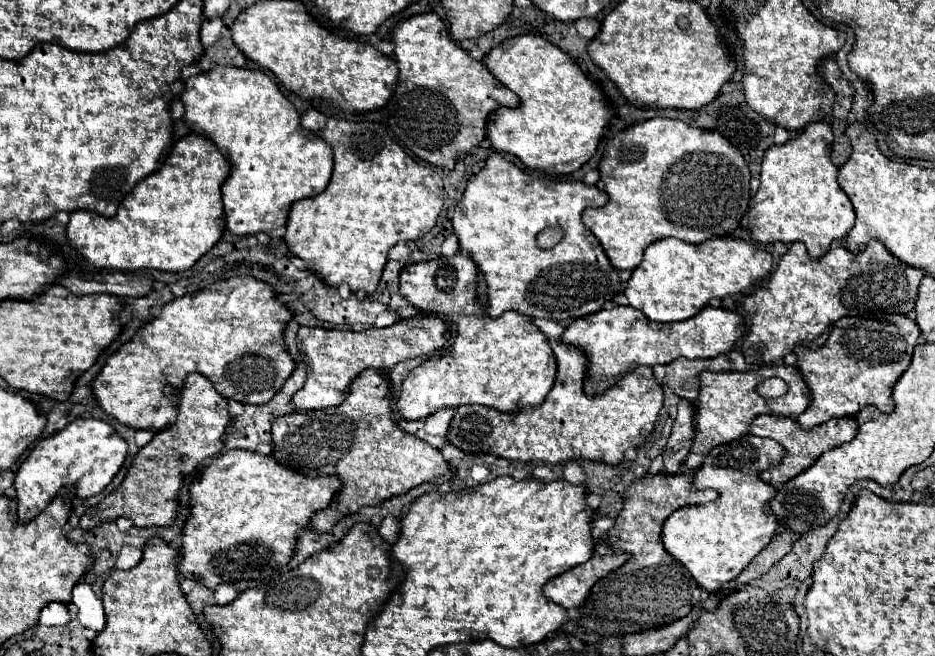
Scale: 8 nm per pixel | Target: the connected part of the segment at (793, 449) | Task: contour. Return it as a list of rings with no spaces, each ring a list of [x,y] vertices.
[[[759,415],[753,425],[751,425],[751,433],[753,435],[761,435],[761,437],[769,437],[779,441],[781,445],[785,445],[787,455],[783,459],[783,463],[777,469],[771,469],[771,483],[787,483],[789,479],[797,477],[801,471],[805,471],[807,467],[811,467],[825,451],[835,449],[841,443],[847,443],[855,437],[857,433],[857,421],[853,417],[841,417],[841,419],[831,419],[823,425],[817,425],[813,429],[799,429],[799,423],[791,417],[783,417],[783,415]]]

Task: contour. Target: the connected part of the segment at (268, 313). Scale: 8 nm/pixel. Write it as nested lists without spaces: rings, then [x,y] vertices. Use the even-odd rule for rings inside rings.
[[[231,277],[231,281],[227,281],[227,289],[229,293],[203,289],[193,295],[169,301],[157,319],[145,323],[143,329],[137,331],[137,335],[129,343],[113,353],[109,357],[109,363],[91,385],[103,411],[133,429],[161,431],[173,425],[177,419],[175,393],[183,387],[183,381],[189,373],[201,373],[209,377],[217,387],[221,381],[219,393],[225,399],[253,405],[261,405],[273,399],[273,395],[283,387],[287,377],[295,371],[295,361],[289,357],[283,341],[283,331],[295,313],[277,299],[277,291],[269,283],[257,281],[253,277]],[[165,385],[177,387],[175,393],[165,395]]]

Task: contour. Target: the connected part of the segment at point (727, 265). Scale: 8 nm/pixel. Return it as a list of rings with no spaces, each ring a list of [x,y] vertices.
[[[713,237],[705,243],[691,245],[677,239],[655,241],[645,249],[641,265],[627,283],[625,297],[629,305],[641,309],[651,321],[673,323],[695,317],[711,299],[735,293],[747,293],[749,287],[771,271],[773,257],[769,251],[731,237]]]

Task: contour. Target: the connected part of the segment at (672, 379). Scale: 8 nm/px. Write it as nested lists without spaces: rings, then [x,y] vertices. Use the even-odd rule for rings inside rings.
[[[727,355],[715,359],[675,359],[667,365],[667,375],[663,385],[673,389],[681,399],[695,401],[699,395],[699,375],[703,371],[731,371],[731,361]]]

